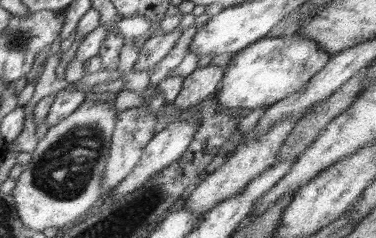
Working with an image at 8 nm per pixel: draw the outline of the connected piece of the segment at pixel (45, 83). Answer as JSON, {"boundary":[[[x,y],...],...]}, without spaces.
{"boundary":[[[59,49],[59,52],[57,54],[54,54],[48,60],[46,60],[44,71],[42,72],[38,83],[35,85],[33,97],[27,102],[27,105],[24,106],[24,121],[25,118],[34,116],[33,108],[41,98],[50,96],[51,94],[56,95],[63,88],[66,88],[70,85],[66,79],[58,79],[58,77],[56,77],[56,69],[58,68],[61,59],[62,52]]]}

